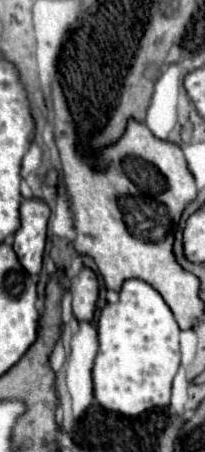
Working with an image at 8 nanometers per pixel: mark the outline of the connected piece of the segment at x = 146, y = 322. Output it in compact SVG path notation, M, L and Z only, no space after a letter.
M140 279L124 281L118 303L106 303L98 317L98 355L94 363L94 401L108 411L116 411L126 417L136 417L152 407L166 407L170 403L172 379L180 367L180 345L178 345L180 327L162 299L162 295Z

